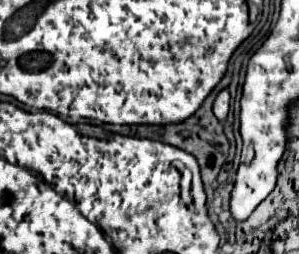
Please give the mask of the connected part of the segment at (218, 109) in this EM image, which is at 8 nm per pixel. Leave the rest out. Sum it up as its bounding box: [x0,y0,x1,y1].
[214,89,230,123]

